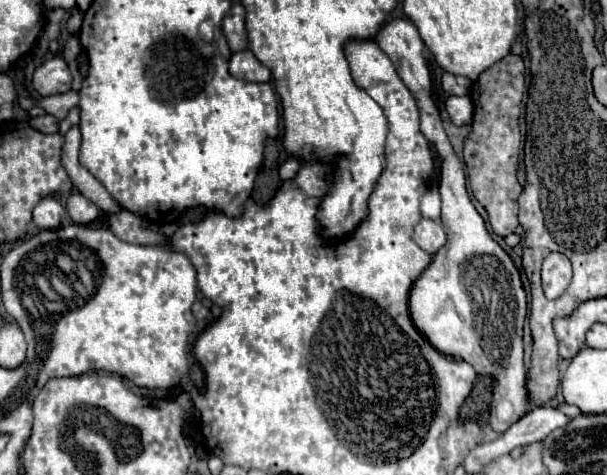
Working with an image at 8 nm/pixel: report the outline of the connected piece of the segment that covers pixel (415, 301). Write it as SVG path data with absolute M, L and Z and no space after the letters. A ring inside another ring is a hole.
M395 17L379 29L375 41L391 57L393 65L397 67L397 73L403 77L407 87L415 93L415 97L419 101L419 109L421 109L423 135L435 145L439 157L443 159L443 163L441 163L441 223L447 233L447 243L443 249L439 249L439 253L433 257L431 265L423 271L423 277L419 277L419 281L415 281L415 285L409 293L411 319L435 349L439 349L441 353L451 353L453 357L461 357L477 371L479 377L491 377L493 401L489 405L487 423L493 431L505 433L513 423L517 423L523 415L527 415L531 411L531 397L529 397L529 389L527 389L527 369L523 365L523 321L527 315L527 297L525 297L525 291L521 285L521 277L519 277L519 271L515 269L511 257L501 249L499 243L495 243L489 237L481 215L477 213L477 209L473 207L473 203L467 195L467 187L465 187L467 181L465 181L463 165L455 157L453 147L441 127L439 109L432 96L429 65L423 57L425 45L419 37L417 27L409 19Z

